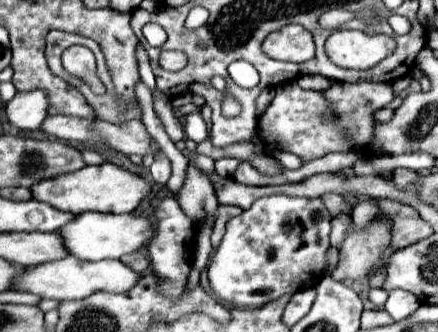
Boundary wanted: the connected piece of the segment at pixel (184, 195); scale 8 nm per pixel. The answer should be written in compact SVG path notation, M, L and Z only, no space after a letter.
M188 162L184 186L176 196L178 196L180 208L194 222L200 222L206 214L214 214L218 208L218 200L210 178L194 162Z

